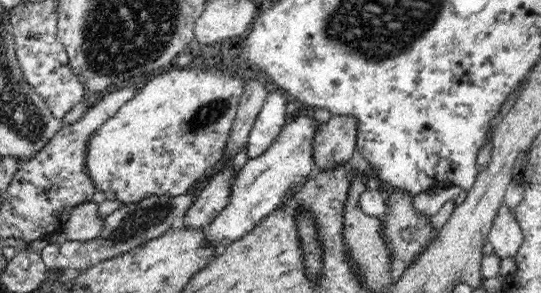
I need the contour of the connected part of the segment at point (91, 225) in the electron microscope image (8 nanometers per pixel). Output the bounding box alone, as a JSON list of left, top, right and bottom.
[59,201,103,241]

